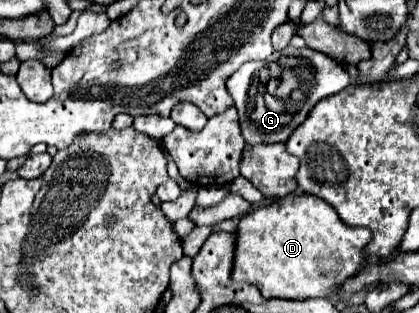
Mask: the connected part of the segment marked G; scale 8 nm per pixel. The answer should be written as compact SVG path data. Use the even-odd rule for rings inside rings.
M284 49L278 51L274 57L266 59L266 61L248 61L244 63L228 81L226 81L226 89L234 99L234 105L238 109L240 115L240 125L242 125L242 133L246 143L254 145L254 143L276 143L276 141L288 141L288 137L292 135L292 131L308 117L308 113L312 111L312 107L322 101L324 97L336 95L342 89L346 89L350 85L350 75L344 71L342 63L332 61L330 57L324 57L324 53L316 53L310 49ZM280 57L294 57L292 69L286 71L286 75L282 75L282 83L286 83L286 77L290 75L296 77L292 83L292 89L288 93L282 95L268 95L266 85L262 81L262 67L266 67L272 61L280 61Z

